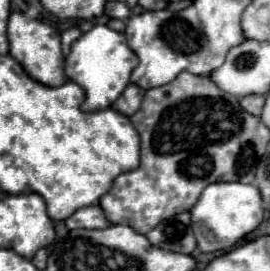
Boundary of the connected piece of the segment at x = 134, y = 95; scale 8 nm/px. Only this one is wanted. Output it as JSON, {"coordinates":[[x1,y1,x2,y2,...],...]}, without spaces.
{"coordinates":[[129,85,129,87,121,93,121,97,113,103,113,107,115,107,117,111,121,111,123,115,129,115,129,117,131,117,131,115,139,109,141,99,143,99,143,89,139,89,137,85]]}

